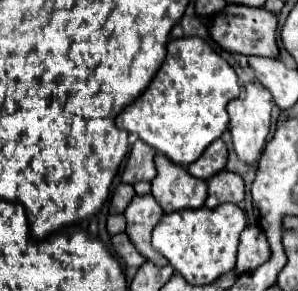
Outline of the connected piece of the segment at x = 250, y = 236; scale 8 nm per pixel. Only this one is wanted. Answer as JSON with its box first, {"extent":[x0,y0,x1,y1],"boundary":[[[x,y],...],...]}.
{"extent":[236,227,270,273],"boundary":[[[246,227],[240,235],[236,273],[252,273],[270,259],[270,245],[260,227]]]}

